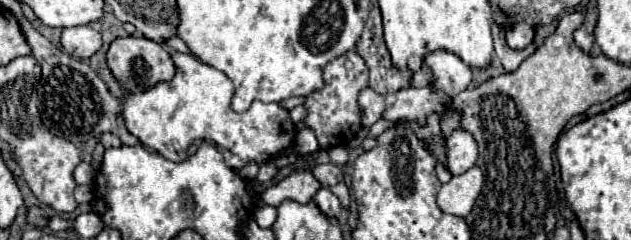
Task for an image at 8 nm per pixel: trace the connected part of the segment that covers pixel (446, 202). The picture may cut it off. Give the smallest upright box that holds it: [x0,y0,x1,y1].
[438,166,484,218]

